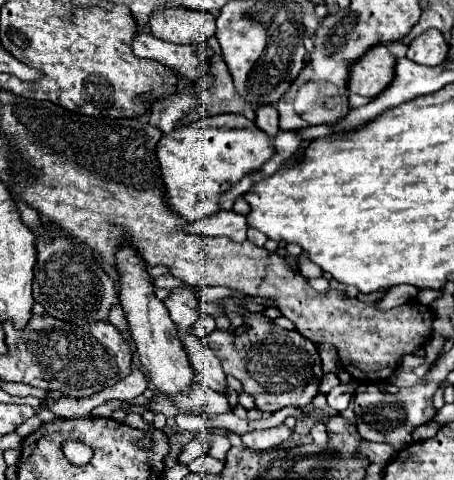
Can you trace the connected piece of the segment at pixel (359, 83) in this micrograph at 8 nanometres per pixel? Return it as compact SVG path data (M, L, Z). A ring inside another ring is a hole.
M376 45L372 51L364 55L364 59L352 65L350 73L350 93L364 95L374 99L384 91L384 85L392 83L392 67L396 65L396 57L388 51L386 45Z

